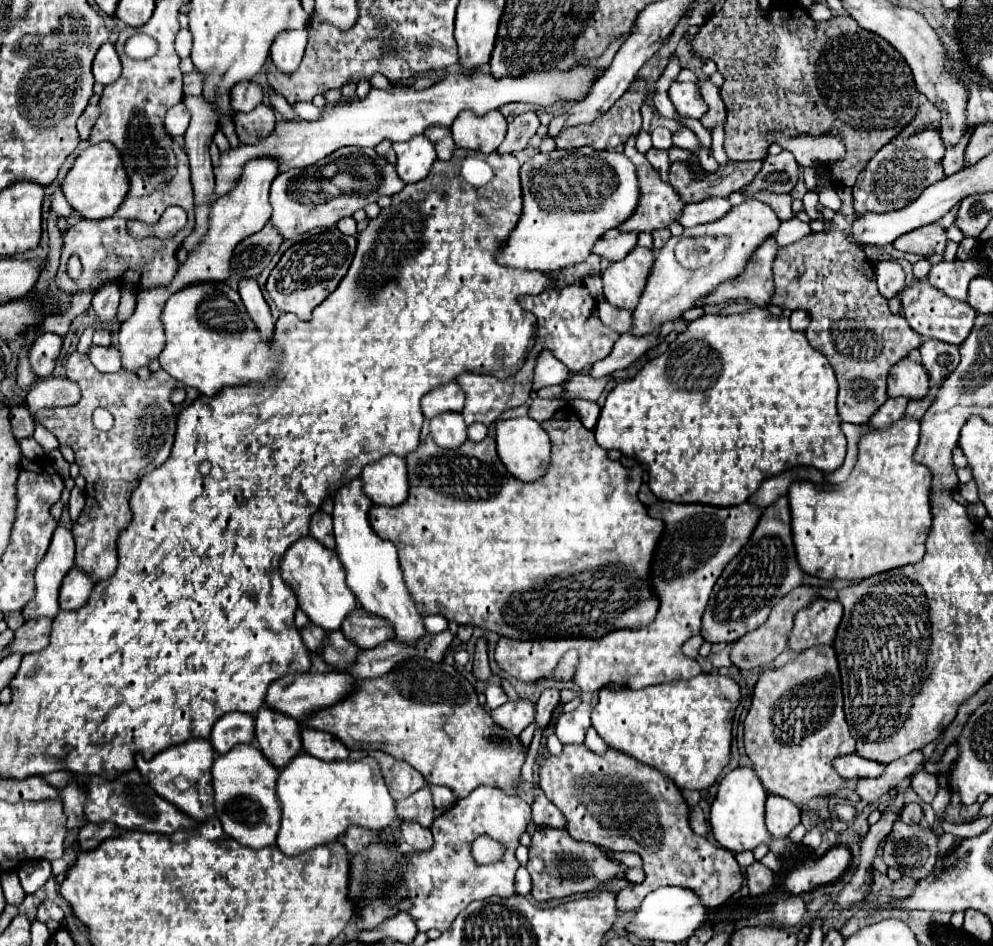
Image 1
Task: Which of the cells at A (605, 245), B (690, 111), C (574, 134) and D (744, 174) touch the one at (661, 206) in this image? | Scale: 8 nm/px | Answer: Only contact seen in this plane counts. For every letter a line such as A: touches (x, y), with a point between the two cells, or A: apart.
A: touches (629, 230)
B: apart
C: touches (629, 138)
D: touches (677, 192)

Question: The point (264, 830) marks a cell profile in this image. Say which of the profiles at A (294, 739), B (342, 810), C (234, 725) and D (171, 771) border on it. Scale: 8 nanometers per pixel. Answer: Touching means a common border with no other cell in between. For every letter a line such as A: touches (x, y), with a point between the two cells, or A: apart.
A: touches (264, 755)
B: touches (278, 804)
C: touches (234, 745)
D: touches (212, 786)

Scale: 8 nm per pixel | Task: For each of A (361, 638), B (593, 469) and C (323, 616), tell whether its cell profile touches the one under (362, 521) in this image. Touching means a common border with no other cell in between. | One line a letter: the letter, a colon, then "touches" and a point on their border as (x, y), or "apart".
A: touches (383, 617)
B: touches (397, 559)
C: touches (344, 575)

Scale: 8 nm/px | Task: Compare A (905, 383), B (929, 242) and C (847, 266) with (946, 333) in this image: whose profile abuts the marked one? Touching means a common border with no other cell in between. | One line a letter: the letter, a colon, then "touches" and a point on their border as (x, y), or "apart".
A: apart
B: apart
C: touches (910, 326)

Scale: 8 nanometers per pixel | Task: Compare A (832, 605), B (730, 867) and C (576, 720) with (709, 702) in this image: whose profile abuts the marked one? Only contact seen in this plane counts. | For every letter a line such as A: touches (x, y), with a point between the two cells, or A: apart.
A: apart
B: touches (648, 766)
C: touches (589, 716)

